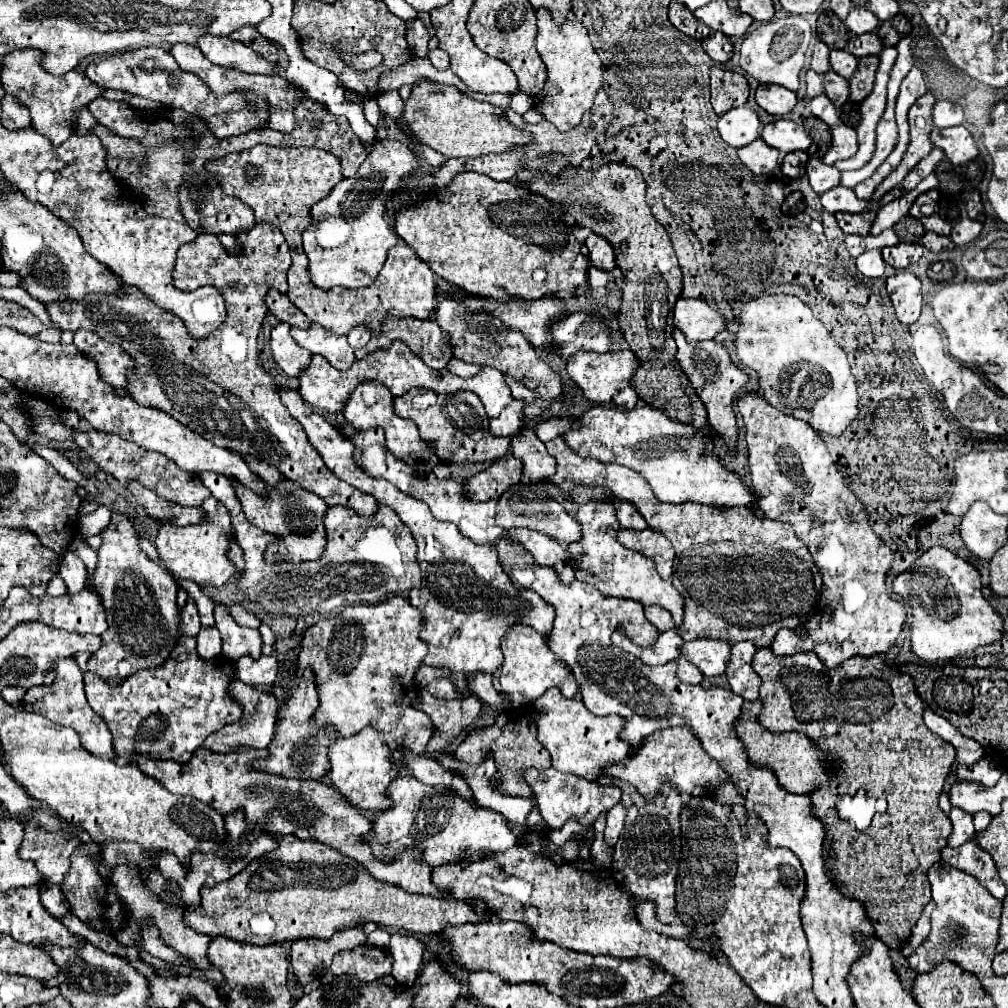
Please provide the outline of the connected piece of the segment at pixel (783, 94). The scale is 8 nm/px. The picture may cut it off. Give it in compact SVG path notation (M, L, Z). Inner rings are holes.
M760 84L756 90L756 102L768 114L784 116L784 114L792 112L792 108L796 106L796 94L792 90L786 90L784 86Z

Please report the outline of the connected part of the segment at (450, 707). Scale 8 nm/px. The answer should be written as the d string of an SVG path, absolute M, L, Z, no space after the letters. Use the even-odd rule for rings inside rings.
M426 690L420 692L420 698L414 706L426 712L434 724L434 734L426 748L428 754L452 746L464 730L472 728L476 716L482 710L474 696L466 700L440 700L430 696Z

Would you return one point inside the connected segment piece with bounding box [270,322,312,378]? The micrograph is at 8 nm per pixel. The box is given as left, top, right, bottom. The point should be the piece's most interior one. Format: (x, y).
(292, 359)

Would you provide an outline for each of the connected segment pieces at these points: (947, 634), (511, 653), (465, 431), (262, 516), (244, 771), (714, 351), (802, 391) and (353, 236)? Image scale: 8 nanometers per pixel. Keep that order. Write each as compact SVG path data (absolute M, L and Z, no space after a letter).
M942 546L930 548L928 554L924 554L920 558L920 564L914 564L910 570L896 576L894 592L898 596L902 596L906 604L912 604L912 650L918 658L922 658L926 662L954 660L958 656L974 652L980 646L990 646L990 644L1002 640L1004 620L982 596L980 572L966 560L958 558L948 548L942 548Z
M524 624L512 626L504 638L502 638L502 652L504 652L504 664L500 668L500 686L502 694L506 694L510 708L520 708L530 702L534 702L538 696L542 696L548 688L560 688L562 696L574 698L578 694L578 684L570 672L570 668L554 656L554 652L548 648L546 638L540 636L534 628L528 628Z
M412 388L404 396L394 398L394 412L400 418L408 418L418 426L420 438L434 446L434 454L446 464L474 464L474 462L494 462L508 452L510 438L492 436L488 430L488 418L484 404L474 392L452 392L436 394L426 388Z
M230 478L230 480L236 488L236 494L240 498L246 520L252 522L254 526L258 526L260 530L266 530L268 534L276 536L276 542L268 544L268 548L264 552L264 560L268 564L274 564L274 562L308 562L308 560L320 558L320 554L324 552L324 546L326 546L324 514L328 510L326 502L320 496L308 492L306 488L302 488L300 484L296 484L288 478L282 478L274 486L268 486L266 496L260 496L256 492L248 490L240 482L236 482L234 478Z
M248 746L234 748L228 754L196 748L188 764L176 764L174 760L136 760L136 766L144 774L158 780L168 792L192 796L212 806L216 812L228 814L244 808L252 824L264 824L264 820L268 820L268 832L276 832L280 836L294 834L300 840L320 840L322 844L334 844L334 848L340 848L340 852L360 862L376 880L396 884L406 892L448 896L446 890L434 886L432 866L424 862L424 854L420 850L406 848L390 862L378 860L372 854L372 848L364 842L364 836L372 830L372 822L360 814L358 808L350 806L348 800L332 786L318 780L286 780L282 776L268 776L264 772L248 772L248 762L262 756L266 756L264 750L254 750Z
M674 328L672 332L676 344L678 344L678 362L682 366L682 370L686 372L688 380L692 382L692 386L696 388L696 394L700 396L700 400L704 402L706 406L706 412L708 412L708 422L710 426L726 440L726 444L730 448L736 446L736 432L738 432L738 426L736 426L736 416L734 416L734 398L736 394L740 392L740 388L746 384L748 380L748 374L742 372L732 360L730 360L730 354L728 350L724 350L720 344L716 344L714 340L708 340L704 344L688 344L684 334Z
M772 294L746 302L742 306L738 334L734 342L740 362L758 372L764 398L780 412L796 416L800 420L808 420L820 434L830 436L840 436L858 416L858 386L856 378L850 372L846 352L800 298L788 294Z
M378 140L374 150L362 162L356 180L346 178L332 192L312 206L312 224L302 234L308 256L308 276L320 290L328 288L364 288L370 286L384 266L384 258L396 246L394 228L386 222L386 202L398 188L402 176L420 168L412 150L402 142Z

